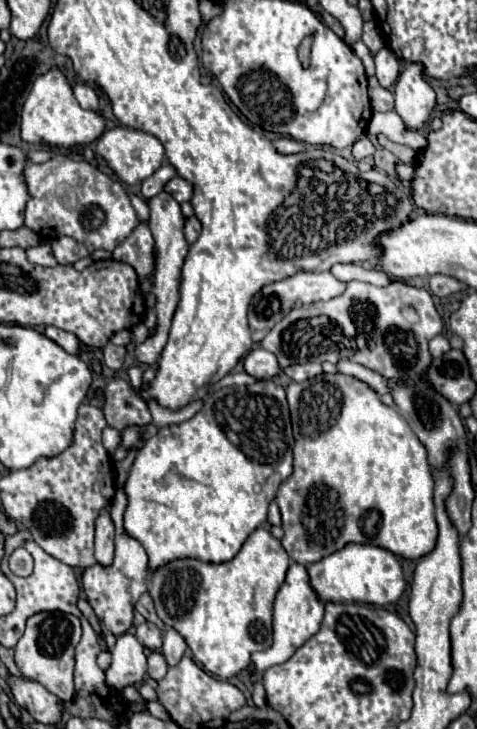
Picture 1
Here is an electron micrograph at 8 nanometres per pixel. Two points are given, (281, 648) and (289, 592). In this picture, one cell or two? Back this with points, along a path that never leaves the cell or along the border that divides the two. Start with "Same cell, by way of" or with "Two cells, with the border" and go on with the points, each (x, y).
Same cell, by way of (281, 630)

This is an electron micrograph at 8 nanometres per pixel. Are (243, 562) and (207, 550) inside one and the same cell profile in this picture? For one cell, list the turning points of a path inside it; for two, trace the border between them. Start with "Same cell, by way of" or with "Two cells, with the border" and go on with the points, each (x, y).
Two cells, with the border (156, 569), (174, 559), (186, 557), (193, 557), (212, 563), (230, 561), (230, 559), (233, 559), (238, 554), (244, 541), (256, 529), (262, 526)

